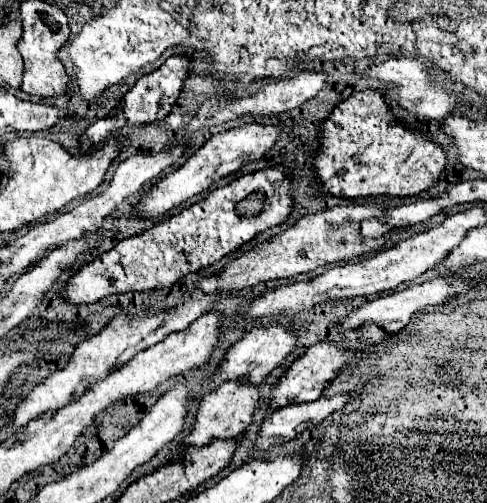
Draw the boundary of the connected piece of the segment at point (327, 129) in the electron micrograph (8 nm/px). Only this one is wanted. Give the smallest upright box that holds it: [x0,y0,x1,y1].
[314,89,448,197]

